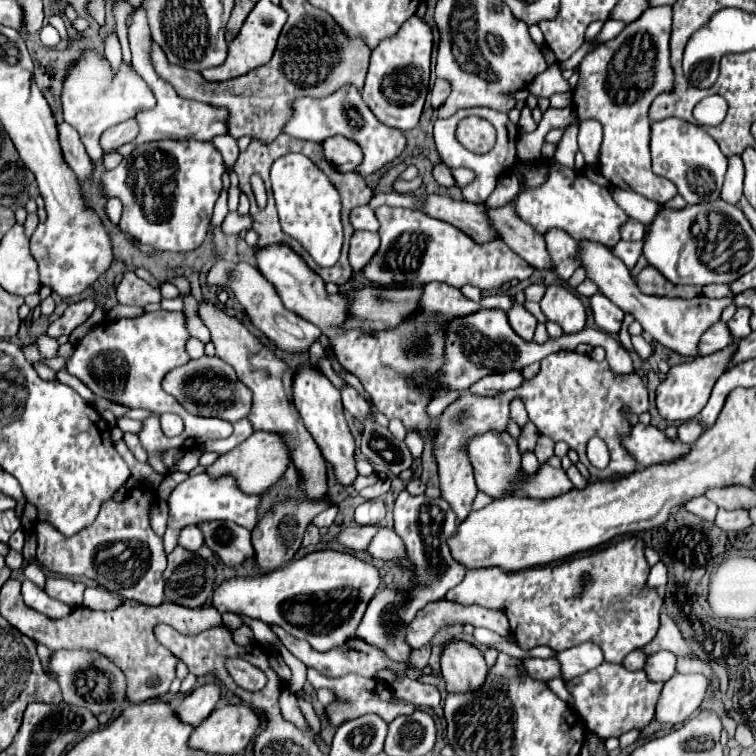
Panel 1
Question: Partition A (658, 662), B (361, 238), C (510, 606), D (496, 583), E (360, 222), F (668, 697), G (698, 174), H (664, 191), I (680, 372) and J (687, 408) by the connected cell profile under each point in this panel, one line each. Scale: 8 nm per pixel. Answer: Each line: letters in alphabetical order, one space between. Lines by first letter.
A
B
C D
E
F
G
H
I J

